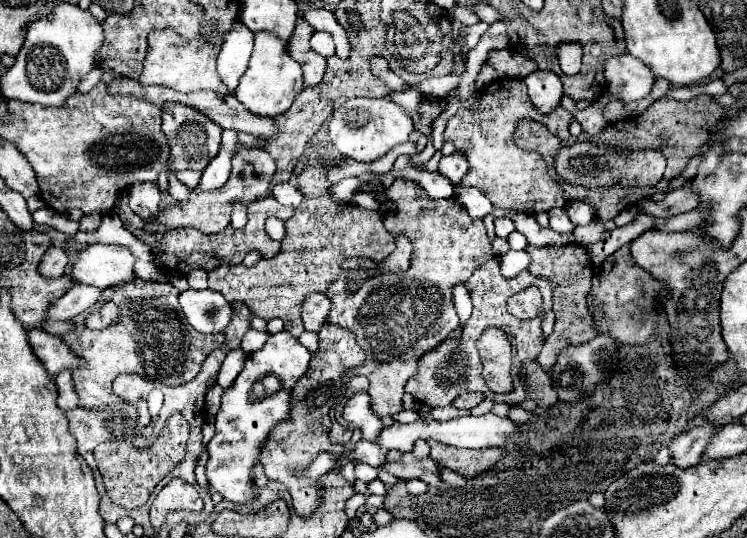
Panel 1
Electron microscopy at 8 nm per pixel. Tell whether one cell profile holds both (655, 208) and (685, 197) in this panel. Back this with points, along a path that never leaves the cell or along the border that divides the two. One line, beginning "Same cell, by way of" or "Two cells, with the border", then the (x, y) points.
Same cell, by way of (659, 208)

